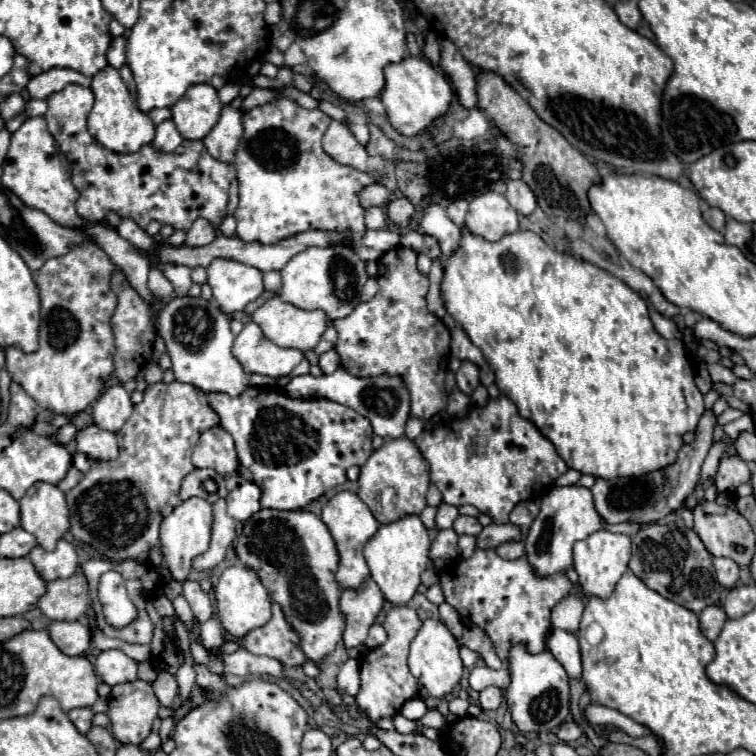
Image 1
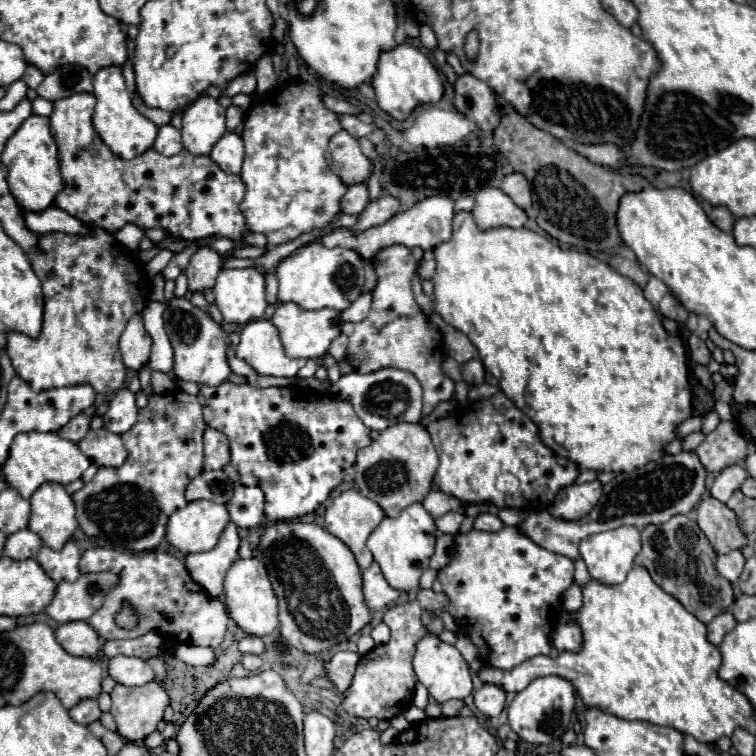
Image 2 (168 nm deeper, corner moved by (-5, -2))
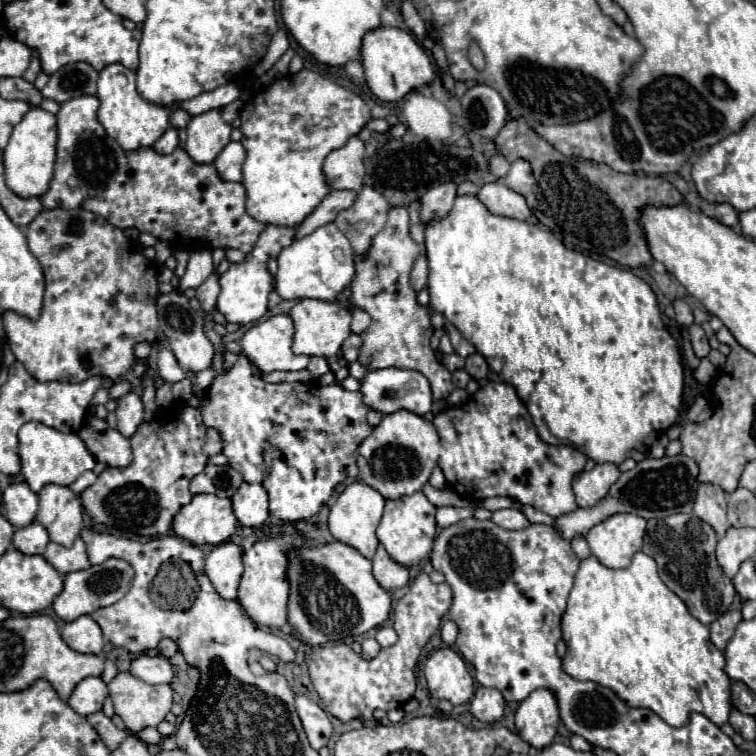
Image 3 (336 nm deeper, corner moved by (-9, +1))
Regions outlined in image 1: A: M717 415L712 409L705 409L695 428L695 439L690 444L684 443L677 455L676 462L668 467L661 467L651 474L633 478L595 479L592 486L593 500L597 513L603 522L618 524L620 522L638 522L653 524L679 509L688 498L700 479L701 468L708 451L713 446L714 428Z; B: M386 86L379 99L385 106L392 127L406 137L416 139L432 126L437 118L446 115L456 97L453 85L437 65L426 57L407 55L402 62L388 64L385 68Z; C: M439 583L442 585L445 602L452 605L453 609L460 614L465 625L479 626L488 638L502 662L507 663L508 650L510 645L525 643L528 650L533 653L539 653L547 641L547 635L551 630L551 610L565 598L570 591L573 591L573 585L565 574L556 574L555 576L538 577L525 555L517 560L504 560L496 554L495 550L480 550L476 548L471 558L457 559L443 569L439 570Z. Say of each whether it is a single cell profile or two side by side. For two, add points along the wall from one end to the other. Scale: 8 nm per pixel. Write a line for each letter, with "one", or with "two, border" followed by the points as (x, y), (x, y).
A: one
B: one
C: one

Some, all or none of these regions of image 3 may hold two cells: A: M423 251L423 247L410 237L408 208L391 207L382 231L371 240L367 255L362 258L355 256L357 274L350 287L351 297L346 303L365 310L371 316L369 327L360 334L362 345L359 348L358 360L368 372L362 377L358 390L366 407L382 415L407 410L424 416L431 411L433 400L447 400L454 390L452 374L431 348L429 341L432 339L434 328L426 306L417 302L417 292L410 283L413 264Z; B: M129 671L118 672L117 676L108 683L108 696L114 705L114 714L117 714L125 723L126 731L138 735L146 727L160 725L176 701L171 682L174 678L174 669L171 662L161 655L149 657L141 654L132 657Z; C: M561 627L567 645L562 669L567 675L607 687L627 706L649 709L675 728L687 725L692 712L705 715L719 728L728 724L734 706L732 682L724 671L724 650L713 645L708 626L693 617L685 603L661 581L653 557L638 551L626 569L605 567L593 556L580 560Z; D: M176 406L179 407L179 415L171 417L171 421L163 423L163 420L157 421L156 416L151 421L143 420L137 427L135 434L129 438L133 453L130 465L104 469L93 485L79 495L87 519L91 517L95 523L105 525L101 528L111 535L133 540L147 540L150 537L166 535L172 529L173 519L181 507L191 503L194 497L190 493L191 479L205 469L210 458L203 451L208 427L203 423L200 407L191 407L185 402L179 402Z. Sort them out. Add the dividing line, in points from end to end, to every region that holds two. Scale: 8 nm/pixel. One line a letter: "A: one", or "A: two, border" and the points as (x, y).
A: two, border (368, 371), (386, 366), (418, 370), (428, 381), (430, 396), (434, 399)
B: two, border (128, 672), (149, 683), (169, 684)
C: one
D: one

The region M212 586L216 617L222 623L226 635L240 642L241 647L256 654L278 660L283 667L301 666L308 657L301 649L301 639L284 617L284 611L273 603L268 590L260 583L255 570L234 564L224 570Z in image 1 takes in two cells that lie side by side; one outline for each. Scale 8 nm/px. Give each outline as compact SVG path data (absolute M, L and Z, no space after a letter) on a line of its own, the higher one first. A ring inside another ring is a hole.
M242 563L234 564L226 568L214 584L216 586L213 585L212 589L216 617L230 638L239 641L248 632L264 626L271 619L273 601L263 583L260 583L255 570L243 566Z
M277 603L271 606L269 622L251 630L239 642L251 654L274 658L286 668L300 667L308 659L301 649L299 634L289 625Z

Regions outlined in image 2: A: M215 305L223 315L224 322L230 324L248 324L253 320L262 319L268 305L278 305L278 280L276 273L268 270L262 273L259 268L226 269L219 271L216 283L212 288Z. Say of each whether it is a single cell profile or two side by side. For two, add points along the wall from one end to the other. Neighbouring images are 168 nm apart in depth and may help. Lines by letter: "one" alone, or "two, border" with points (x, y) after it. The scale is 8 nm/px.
A: two, border (264, 273), (265, 299), (268, 304)

